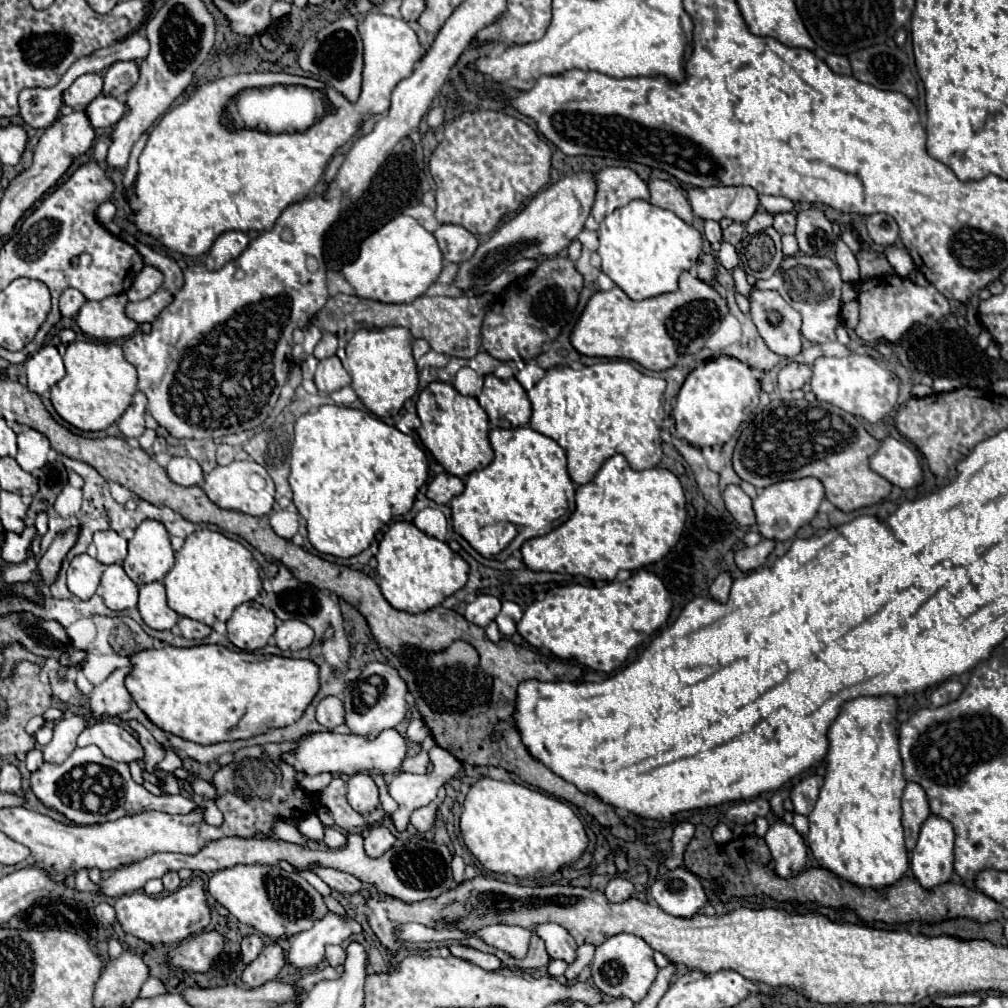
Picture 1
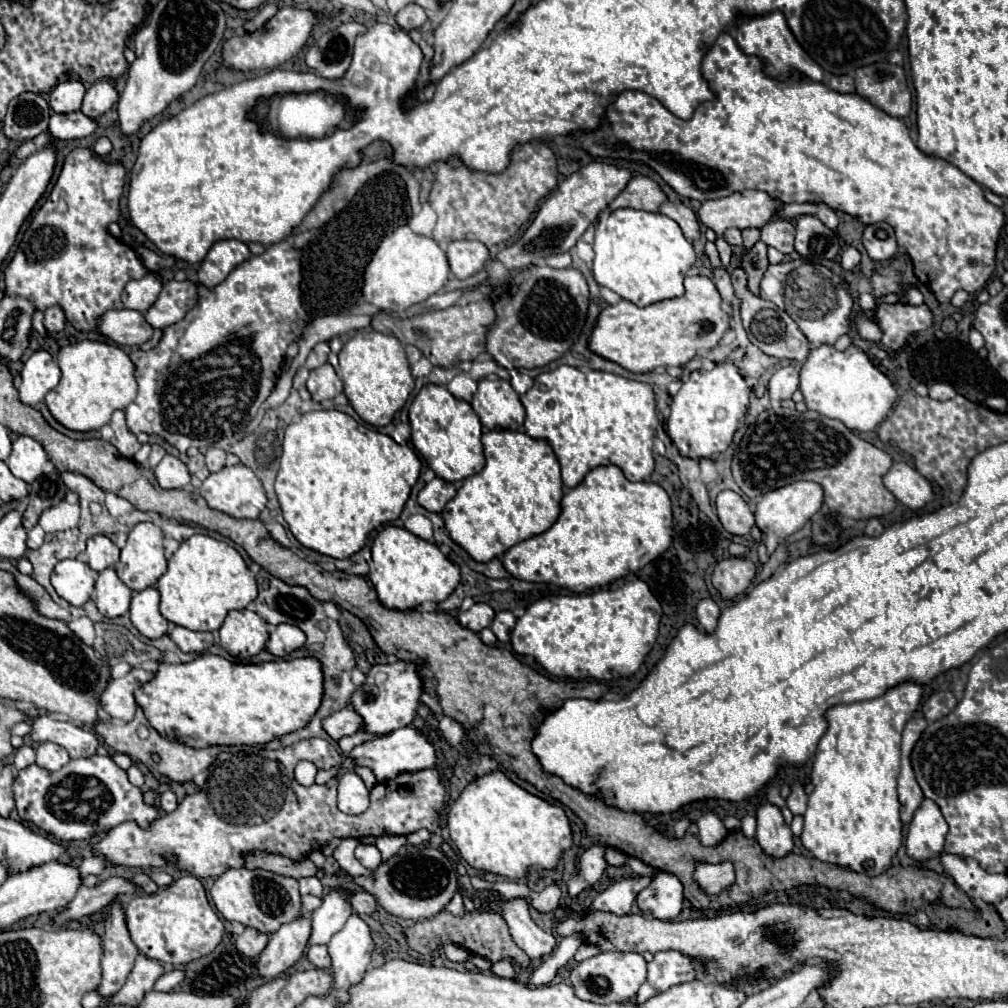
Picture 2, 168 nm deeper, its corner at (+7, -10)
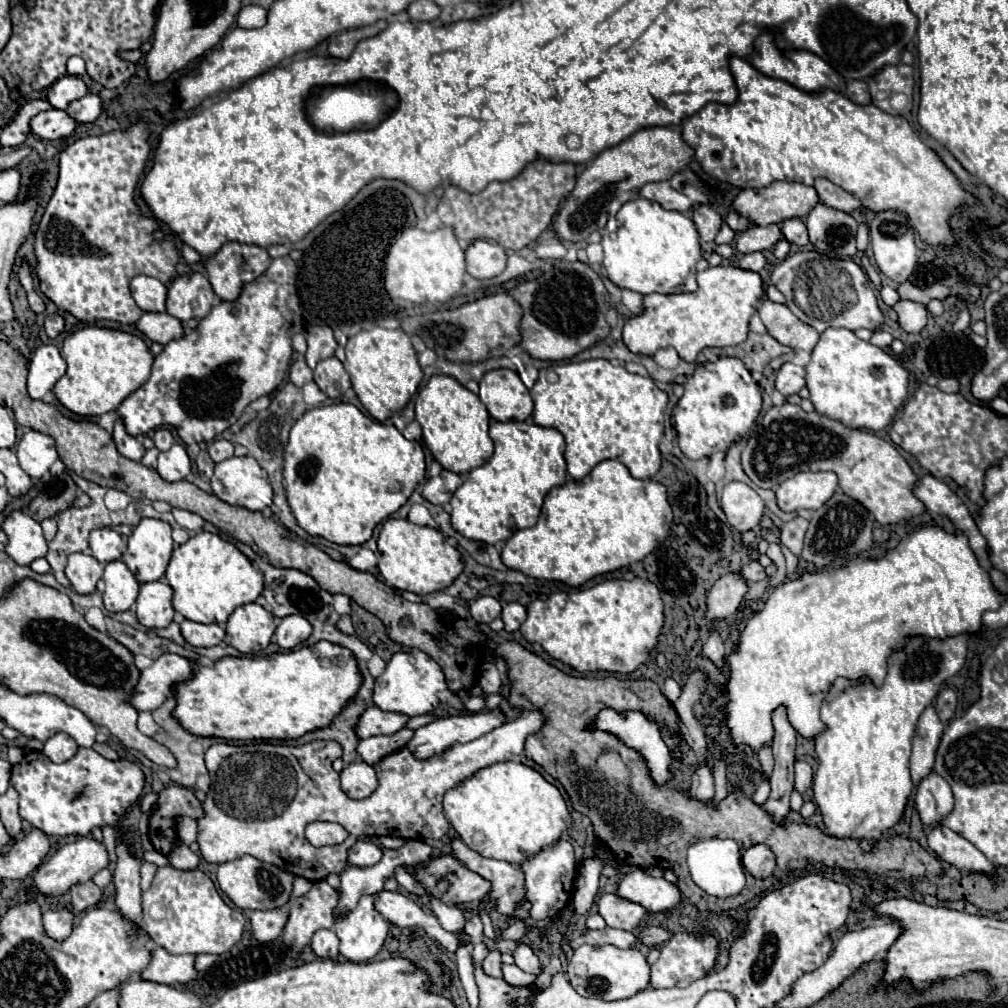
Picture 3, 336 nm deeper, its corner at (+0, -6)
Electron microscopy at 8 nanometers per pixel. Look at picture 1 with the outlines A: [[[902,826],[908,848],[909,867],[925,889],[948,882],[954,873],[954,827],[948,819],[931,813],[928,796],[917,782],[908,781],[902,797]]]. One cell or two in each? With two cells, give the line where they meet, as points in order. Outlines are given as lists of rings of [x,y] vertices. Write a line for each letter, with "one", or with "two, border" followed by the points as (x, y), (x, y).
A: two, border (930, 812), (921, 823), (917, 831), (916, 841), (909, 852)

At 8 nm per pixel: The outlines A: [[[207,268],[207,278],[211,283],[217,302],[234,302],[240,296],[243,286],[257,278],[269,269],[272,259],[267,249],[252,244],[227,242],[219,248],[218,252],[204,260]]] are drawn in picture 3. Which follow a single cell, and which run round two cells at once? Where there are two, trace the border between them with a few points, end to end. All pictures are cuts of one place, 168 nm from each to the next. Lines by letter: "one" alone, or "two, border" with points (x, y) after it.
A: one

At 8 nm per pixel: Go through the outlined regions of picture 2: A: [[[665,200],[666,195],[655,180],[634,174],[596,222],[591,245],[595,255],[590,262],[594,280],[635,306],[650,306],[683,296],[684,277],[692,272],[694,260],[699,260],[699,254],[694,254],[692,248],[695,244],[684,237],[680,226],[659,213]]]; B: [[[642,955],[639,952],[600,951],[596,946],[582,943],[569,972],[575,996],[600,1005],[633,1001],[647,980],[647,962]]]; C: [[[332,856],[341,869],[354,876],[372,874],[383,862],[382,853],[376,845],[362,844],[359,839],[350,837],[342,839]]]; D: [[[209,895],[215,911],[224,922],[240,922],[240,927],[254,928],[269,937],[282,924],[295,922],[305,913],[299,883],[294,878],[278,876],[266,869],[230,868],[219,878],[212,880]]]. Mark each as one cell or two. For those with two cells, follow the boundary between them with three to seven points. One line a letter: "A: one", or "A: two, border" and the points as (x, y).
A: two, border (658, 212), (631, 207), (619, 207), (607, 214), (602, 214)
B: two, border (601, 951), (592, 957), (587, 957), (582, 961), (574, 963)
C: two, border (361, 843), (354, 849), (355, 857), (371, 871)
D: one

